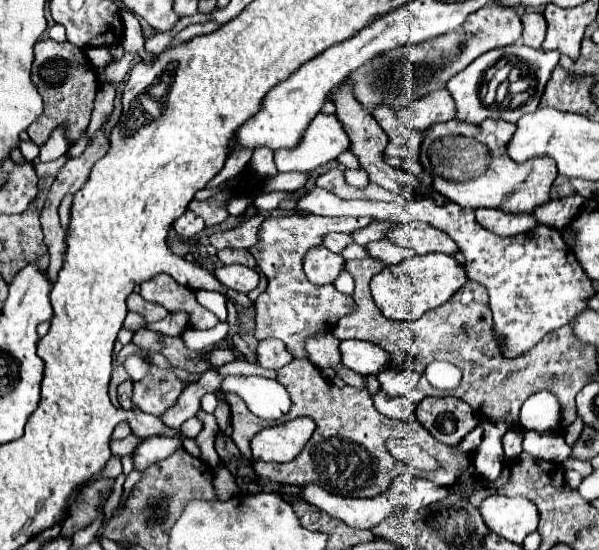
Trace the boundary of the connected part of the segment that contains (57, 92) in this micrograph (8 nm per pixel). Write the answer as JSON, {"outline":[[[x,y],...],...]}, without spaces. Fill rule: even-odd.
{"outline":[[[43,39],[35,43],[33,51],[35,51],[35,61],[31,69],[31,79],[43,97],[43,115],[39,115],[37,121],[29,125],[29,137],[33,143],[43,145],[59,125],[65,125],[65,137],[71,145],[75,145],[89,125],[93,99],[101,89],[97,79],[97,69],[93,69],[85,51],[73,47],[69,41],[57,43],[53,39]]]}

